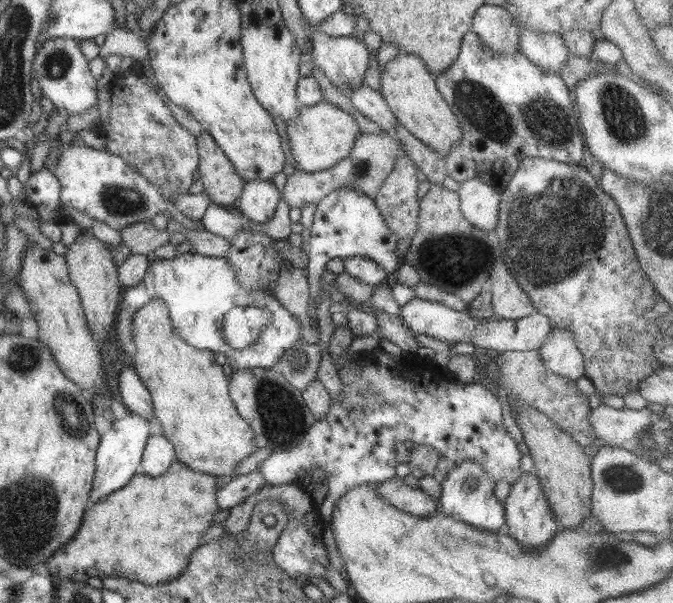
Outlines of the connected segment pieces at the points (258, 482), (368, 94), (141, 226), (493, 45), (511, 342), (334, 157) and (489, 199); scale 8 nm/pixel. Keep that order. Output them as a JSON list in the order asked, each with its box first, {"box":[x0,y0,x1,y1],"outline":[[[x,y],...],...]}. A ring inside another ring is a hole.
[{"box":[216,464,264,509],"outline":[[[259,464],[245,475],[234,476],[227,485],[217,491],[216,502],[219,509],[231,509],[242,504],[249,496],[256,494],[264,486],[259,473]]]},{"box":[349,85,396,131],"outline":[[[362,85],[350,93],[349,100],[357,112],[369,118],[381,131],[393,131],[396,118],[387,107],[381,93]]]},{"box":[118,222,169,255],"outline":[[[136,222],[118,230],[131,255],[146,255],[169,242],[166,230],[157,230],[150,222]]]},{"box":[471,5,518,55],"outline":[[[481,5],[474,12],[471,31],[492,52],[511,55],[518,51],[518,29],[503,7]]]},{"box":[399,298,550,352],"outline":[[[411,298],[407,304],[399,306],[399,317],[411,332],[426,334],[431,338],[451,344],[469,341],[476,351],[497,352],[538,350],[550,332],[549,320],[543,314],[533,312],[523,318],[505,320],[491,318],[489,320],[472,319],[465,311],[451,310],[441,303],[434,303],[418,298]]]},{"box":[285,100,359,173],"outline":[[[323,100],[313,106],[299,107],[297,116],[285,124],[289,147],[296,171],[316,173],[325,171],[346,158],[359,132],[355,119],[333,103]]]},{"box":[458,178,500,233],"outline":[[[467,178],[458,183],[458,207],[467,222],[487,233],[497,226],[500,192],[482,178]]]}]

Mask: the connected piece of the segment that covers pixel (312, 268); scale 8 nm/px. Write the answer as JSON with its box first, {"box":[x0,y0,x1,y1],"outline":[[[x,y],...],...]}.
{"box":[306,187,399,329],"outline":[[[341,187],[329,194],[326,194],[317,205],[313,223],[311,223],[310,235],[307,250],[308,263],[306,266],[306,278],[308,284],[308,309],[309,323],[316,329],[318,320],[315,314],[315,297],[319,296],[319,278],[329,259],[349,257],[369,257],[375,261],[387,274],[395,272],[399,266],[399,260],[395,254],[397,236],[385,226],[376,204],[372,197],[357,193],[349,187]]]}

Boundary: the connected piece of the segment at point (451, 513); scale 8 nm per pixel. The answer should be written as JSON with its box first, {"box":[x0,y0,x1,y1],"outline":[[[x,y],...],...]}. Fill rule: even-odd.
{"box":[440,460,504,533],"outline":[[[463,460],[448,470],[440,480],[441,513],[448,515],[451,519],[468,523],[479,531],[497,533],[504,527],[504,506],[494,496],[493,480],[481,470],[481,466],[469,460]]]}

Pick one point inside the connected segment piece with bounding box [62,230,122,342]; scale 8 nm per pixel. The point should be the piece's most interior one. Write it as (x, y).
(93, 273)

